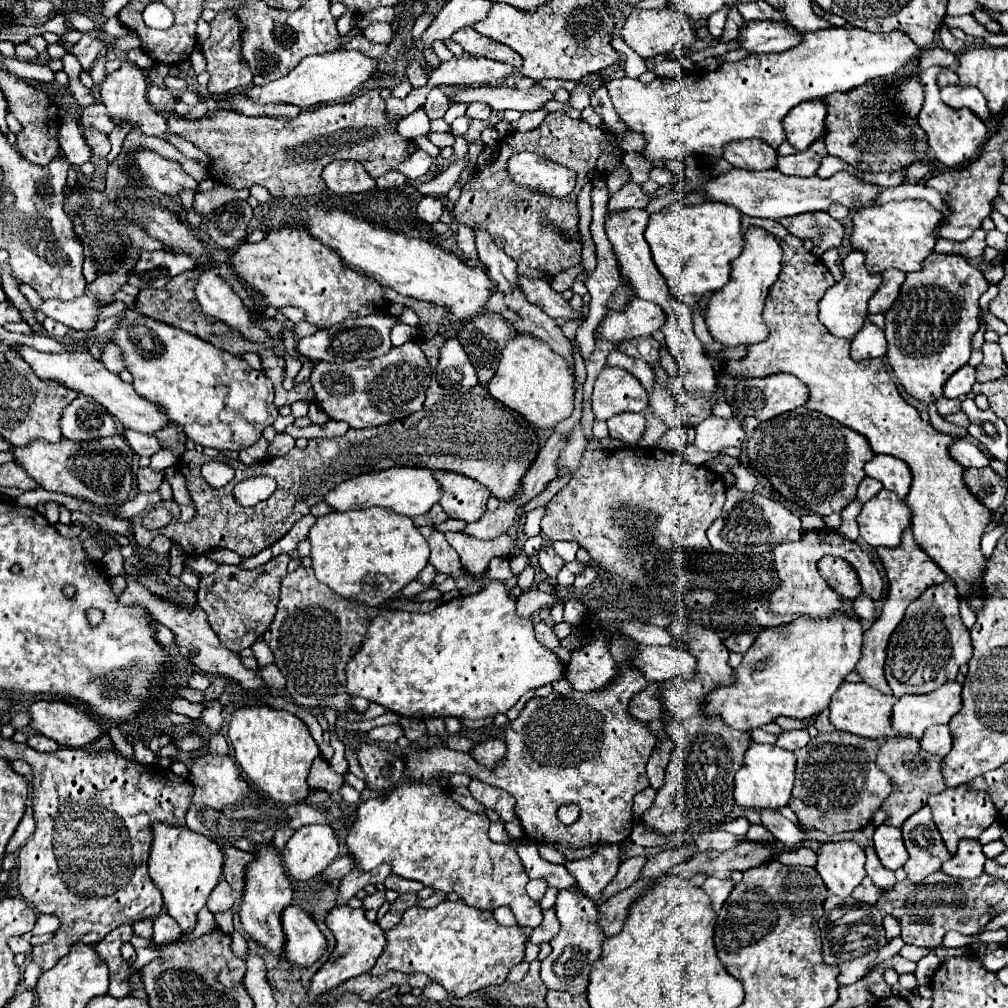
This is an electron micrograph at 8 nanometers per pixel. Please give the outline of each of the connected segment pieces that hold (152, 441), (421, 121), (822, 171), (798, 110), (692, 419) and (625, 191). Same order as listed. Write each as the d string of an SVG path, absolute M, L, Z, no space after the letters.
M126 430L124 436L126 436L126 442L132 446L132 450L138 456L152 456L158 450L162 450L162 446L154 434L142 434L142 432L134 432L134 430Z
M418 108L410 116L402 118L402 122L398 124L398 132L408 140L414 140L418 136L428 134L430 132L430 118L426 116L426 110Z
M826 154L826 156L822 158L822 162L820 162L817 175L821 178L828 178L830 174L836 174L836 172L840 172L840 170L852 172L852 166L848 166L846 162L842 162L842 160L840 160L840 158L836 158L836 156L830 156L830 154Z
M806 100L794 106L784 118L786 140L792 142L800 152L806 150L826 132L826 114L828 104L824 100Z
M678 390L674 394L674 400L676 400L678 414L680 414L680 422L684 426L694 428L696 424L700 424L704 418L712 414L708 406L704 406L704 398L692 398L692 394L688 394L686 390Z
M628 182L628 184L624 184L616 194L610 196L608 212L624 210L624 208L646 208L646 204L648 204L650 200L652 200L652 196L644 194L638 184Z

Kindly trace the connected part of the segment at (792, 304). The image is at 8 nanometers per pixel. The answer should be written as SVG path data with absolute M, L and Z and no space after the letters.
M791 234L778 241L783 250L782 272L772 284L762 312L768 338L748 346L748 354L742 360L722 362L722 374L746 380L788 372L808 386L808 408L866 436L874 452L902 458L912 470L912 488L906 504L912 512L914 538L948 578L954 580L960 598L964 598L970 592L972 580L976 578L980 582L986 566L986 558L980 552L980 538L990 524L992 512L972 498L962 482L964 468L948 456L948 446L954 440L948 434L936 432L930 422L924 422L918 410L902 398L882 358L854 362L850 356L850 340L832 336L820 322L818 302L834 284L824 262L814 258L812 252L806 252L803 240Z

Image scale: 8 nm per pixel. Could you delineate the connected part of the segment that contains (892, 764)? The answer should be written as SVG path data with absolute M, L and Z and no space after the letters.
M894 738L884 740L876 760L878 760L880 768L886 770L886 774L892 780L892 786L894 786L892 794L882 804L882 810L886 812L884 824L902 826L910 814L914 814L926 806L928 796L940 794L942 790L946 790L944 776L942 776L942 760L944 758L938 754L924 752L920 748L918 740L894 740Z

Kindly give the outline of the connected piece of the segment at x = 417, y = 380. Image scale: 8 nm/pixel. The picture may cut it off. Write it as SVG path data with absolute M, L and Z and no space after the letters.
M410 340L404 346L394 346L384 358L350 360L344 364L320 362L312 370L310 384L316 404L332 420L344 420L350 424L350 428L368 428L420 412L430 386L430 372L432 370L426 354L416 342Z

